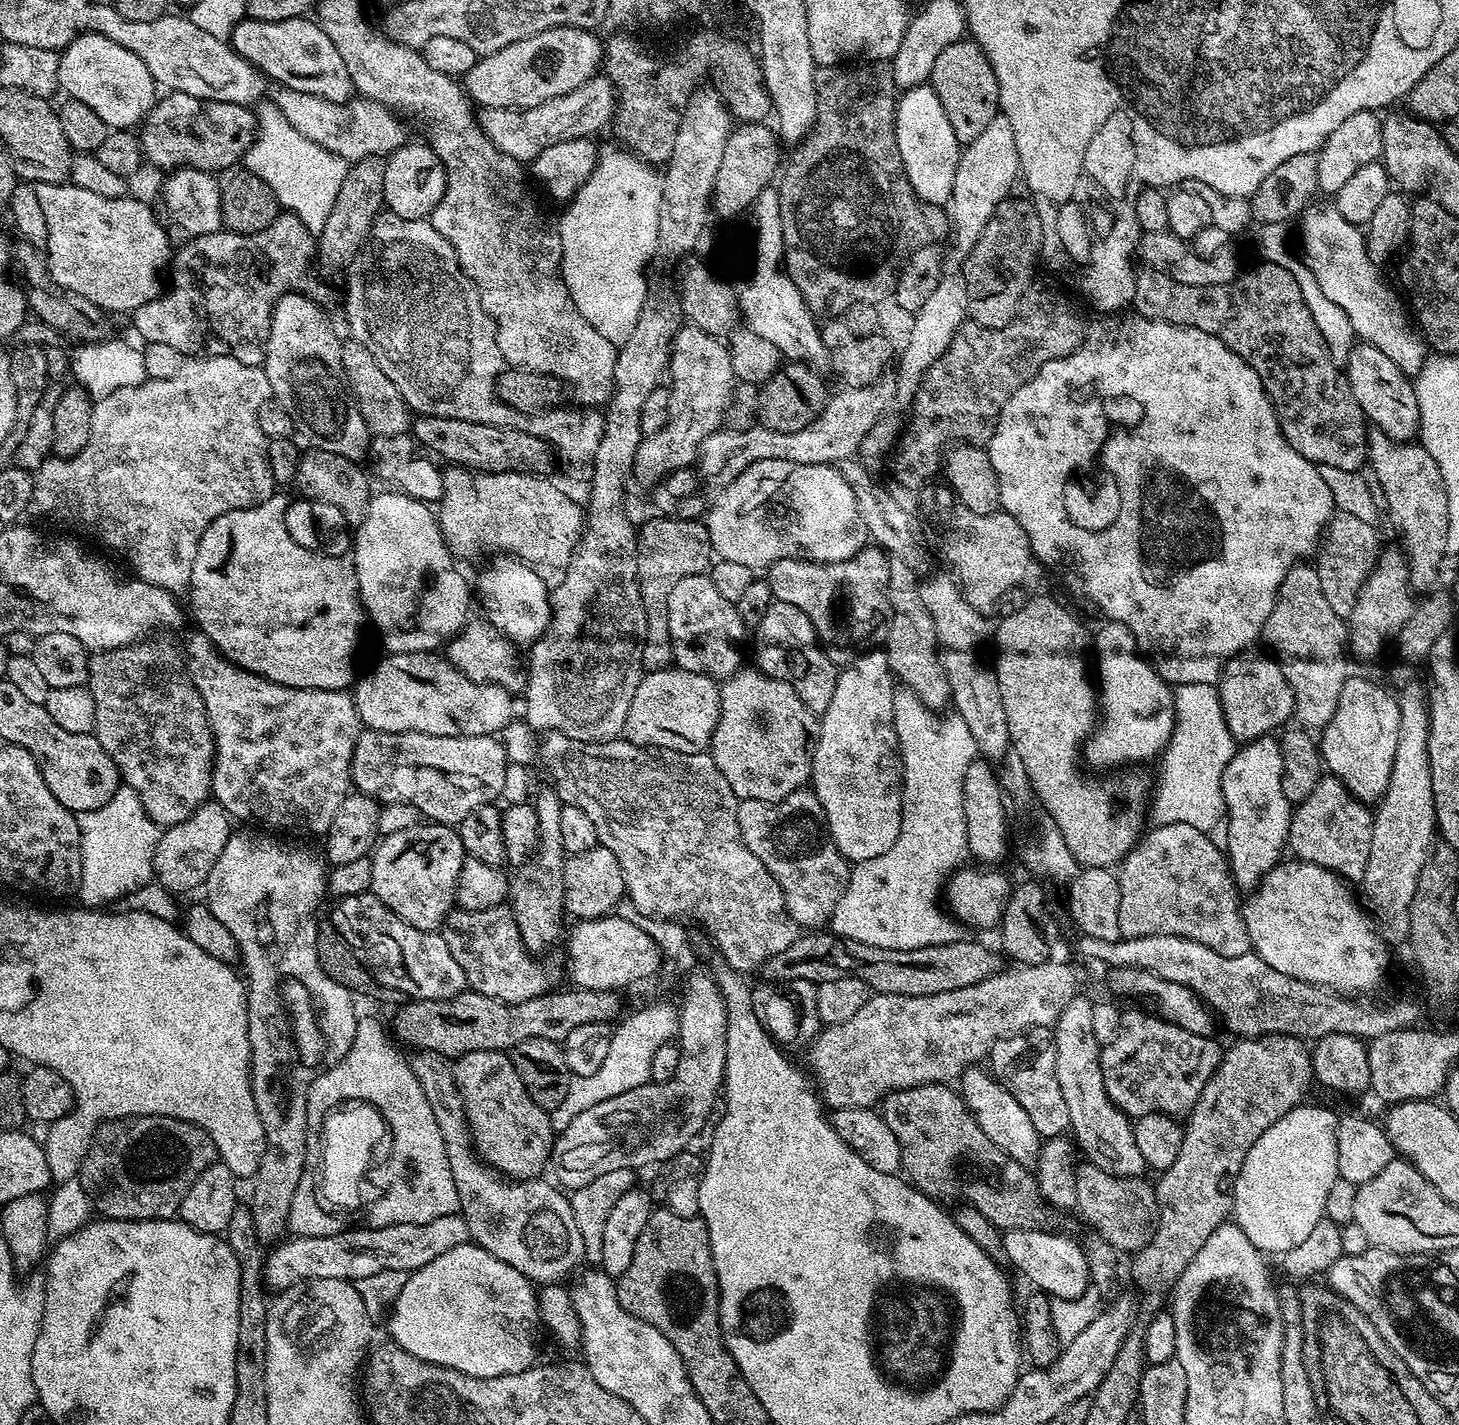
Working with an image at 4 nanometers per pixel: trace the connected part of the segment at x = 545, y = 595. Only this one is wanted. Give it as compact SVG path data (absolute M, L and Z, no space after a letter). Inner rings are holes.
M507 554L497 555L488 564L488 568L484 568L480 572L480 577L477 578L476 584L474 580L474 588L480 591L480 604L484 607L487 623L499 630L507 640L511 640L517 646L535 645L535 642L547 629L548 623L551 622L552 606L549 600L550 588L549 585L544 585L544 580L539 576L537 569L533 565L518 560L514 556Z

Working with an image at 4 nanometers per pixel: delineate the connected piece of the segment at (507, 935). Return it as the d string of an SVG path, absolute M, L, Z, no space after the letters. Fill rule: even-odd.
M481 906L477 912L453 910L445 918L443 927L446 946L450 946L454 962L462 966L471 991L506 1004L526 1002L549 991L548 972L536 964L537 957L522 942L516 920L507 907Z

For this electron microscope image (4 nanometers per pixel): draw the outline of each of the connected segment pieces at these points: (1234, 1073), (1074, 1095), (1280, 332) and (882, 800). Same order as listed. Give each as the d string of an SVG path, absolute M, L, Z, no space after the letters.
M1256 1034L1251 1038L1237 1039L1235 1042L1237 1044L1232 1044L1229 1048L1227 1045L1226 1051L1220 1057L1218 1070L1214 1070L1210 1082L1206 1082L1198 1102L1183 1125L1182 1150L1178 1150L1174 1166L1159 1173L1157 1180L1160 1181L1155 1181L1158 1209L1156 1226L1152 1230L1150 1242L1131 1257L1132 1280L1140 1287L1138 1302L1141 1307L1160 1308L1165 1305L1166 1297L1175 1288L1186 1266L1190 1266L1198 1250L1206 1246L1206 1238L1210 1238L1210 1234L1214 1234L1214 1230L1229 1219L1233 1211L1233 1184L1242 1170L1247 1151L1274 1122L1278 1122L1292 1108L1300 1106L1308 1087L1313 1087L1314 1061L1309 1045L1301 1037Z
M1077 998L1069 1002L1066 1010L1058 1017L1054 1025L1056 1038L1056 1073L1058 1074L1058 1086L1062 1086L1062 1098L1066 1098L1066 1110L1070 1110L1070 1132L1078 1143L1081 1153L1086 1155L1087 1163L1096 1164L1102 1170L1106 1170L1115 1176L1143 1177L1146 1165L1138 1150L1138 1142L1134 1142L1132 1133L1133 1121L1121 1112L1117 1104L1106 1094L1106 1086L1102 1082L1102 1070L1100 1069L1100 1039L1094 1030L1094 1014L1096 1008L1088 1000Z
M1266 262L1249 272L1241 271L1236 279L1224 285L1194 286L1176 282L1167 274L1151 270L1136 272L1134 276L1134 308L1141 316L1165 320L1183 328L1197 328L1223 341L1234 354L1238 354L1256 371L1266 394L1272 399L1276 417L1286 442L1302 458L1319 466L1336 466L1341 470L1359 473L1368 459L1368 429L1364 411L1358 406L1348 388L1341 365L1332 361L1330 348L1315 325L1302 291L1289 269L1275 262Z
M883 650L868 652L865 656L863 653L848 667L841 667L834 686L834 698L830 698L830 706L819 717L814 747L810 752L811 791L815 792L822 806L829 836L849 862L878 858L878 854L886 854L898 838L902 781L896 732L892 729L892 684L894 675L888 668L887 654Z

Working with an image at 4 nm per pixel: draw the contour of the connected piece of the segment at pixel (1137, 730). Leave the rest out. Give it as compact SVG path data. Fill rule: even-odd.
M1105 619L1104 625L1096 632L1096 668L1100 671L1098 680L1098 704L1102 715L1095 725L1094 731L1087 737L1082 748L1082 756L1089 760L1094 768L1120 768L1131 760L1152 760L1161 755L1168 745L1175 728L1175 702L1173 689L1167 680L1156 673L1155 667L1142 655L1136 647L1134 634L1122 622Z

